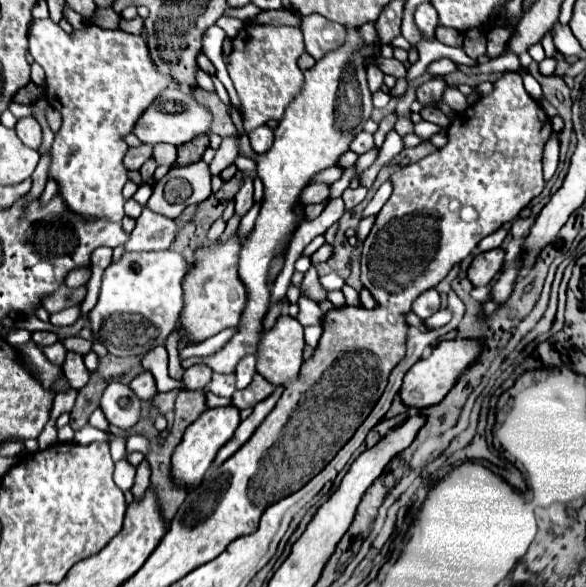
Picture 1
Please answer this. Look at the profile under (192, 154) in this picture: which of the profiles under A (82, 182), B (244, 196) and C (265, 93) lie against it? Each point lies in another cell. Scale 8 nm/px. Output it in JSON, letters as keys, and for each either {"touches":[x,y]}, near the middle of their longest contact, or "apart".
{"A":"apart","B":"apart","C":"apart"}

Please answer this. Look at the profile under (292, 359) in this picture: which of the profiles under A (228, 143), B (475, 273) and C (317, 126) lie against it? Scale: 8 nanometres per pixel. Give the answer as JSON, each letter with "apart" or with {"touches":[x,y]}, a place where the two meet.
{"A":"apart","B":"apart","C":{"touches":[258,343]}}

